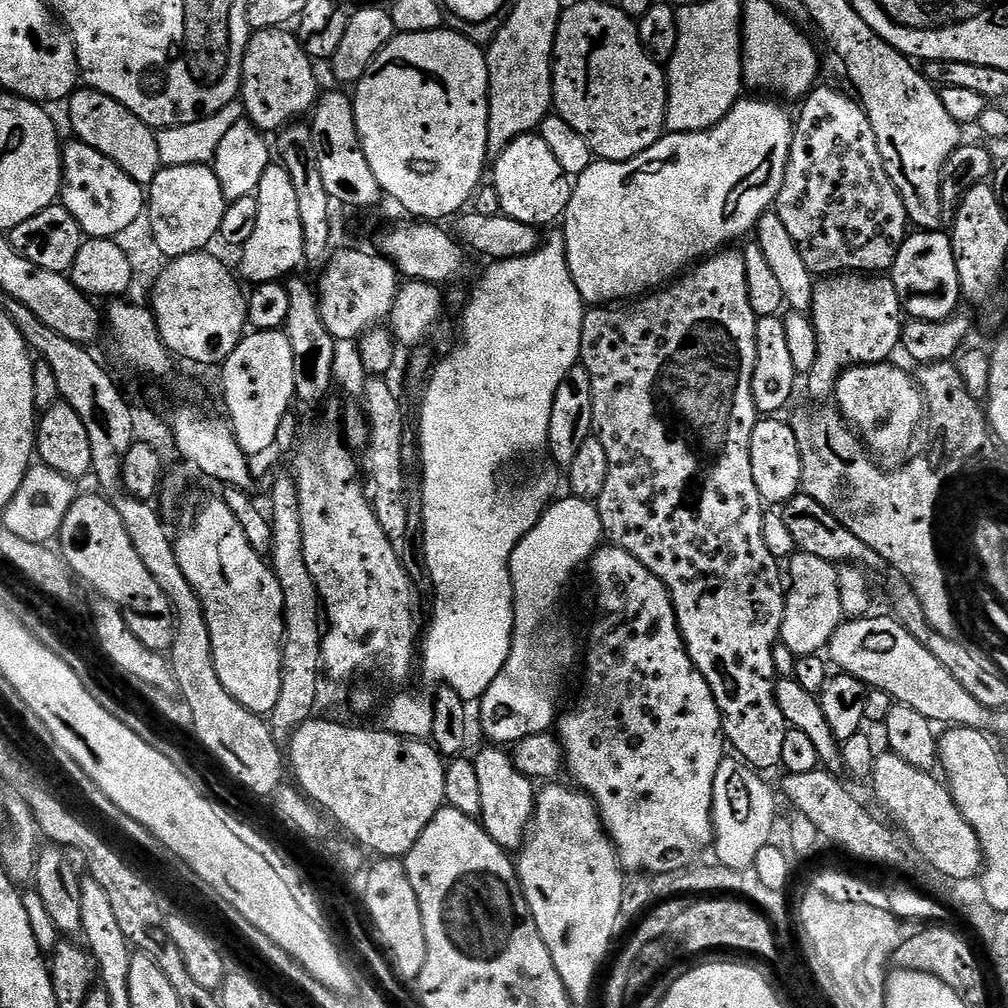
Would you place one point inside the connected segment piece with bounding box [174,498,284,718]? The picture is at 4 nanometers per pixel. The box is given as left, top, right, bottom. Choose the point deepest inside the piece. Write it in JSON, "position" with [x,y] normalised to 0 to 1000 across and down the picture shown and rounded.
{"position":[241,601]}

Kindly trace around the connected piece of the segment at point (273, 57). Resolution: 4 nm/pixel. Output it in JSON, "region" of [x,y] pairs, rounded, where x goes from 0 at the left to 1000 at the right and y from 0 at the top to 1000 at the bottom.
{"region":[[[281,27],[260,28],[247,35],[240,62],[237,98],[253,127],[263,133],[274,133],[309,112],[319,91],[310,66],[312,61],[298,45],[297,35],[290,33],[289,36]]]}

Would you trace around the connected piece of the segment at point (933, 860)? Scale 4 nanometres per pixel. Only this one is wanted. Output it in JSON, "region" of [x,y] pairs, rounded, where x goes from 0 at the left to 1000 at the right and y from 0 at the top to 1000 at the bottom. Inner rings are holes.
{"region":[[[877,744],[869,751],[863,779],[869,785],[874,800],[894,817],[892,820],[896,828],[917,848],[919,855],[935,863],[935,867],[942,867],[942,871],[967,873],[973,868],[976,859],[970,827],[962,815],[954,812],[950,800],[944,794],[944,787],[927,771],[925,766],[908,762],[902,754],[896,754],[888,746]]]}

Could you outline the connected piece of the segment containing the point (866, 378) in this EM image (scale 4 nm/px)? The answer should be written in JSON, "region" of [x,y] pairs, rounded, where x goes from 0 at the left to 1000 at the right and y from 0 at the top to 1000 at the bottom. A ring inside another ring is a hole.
{"region":[[[885,359],[850,361],[838,366],[829,381],[828,404],[849,426],[866,453],[896,457],[902,451],[909,428],[919,417],[917,390],[912,380],[901,369],[888,365]],[[898,451],[898,452],[897,452]],[[897,452],[897,453],[896,453]]]}

